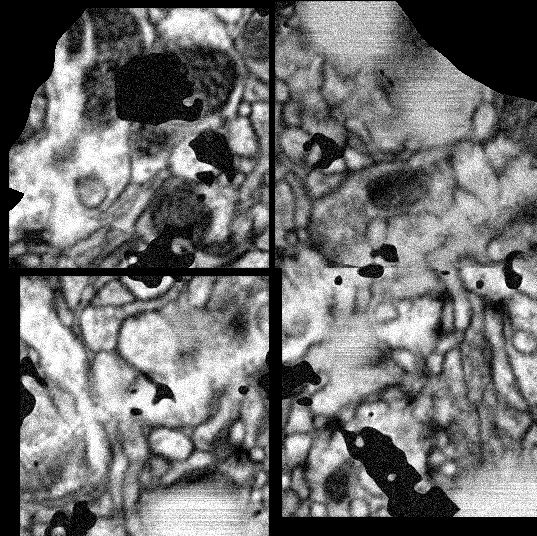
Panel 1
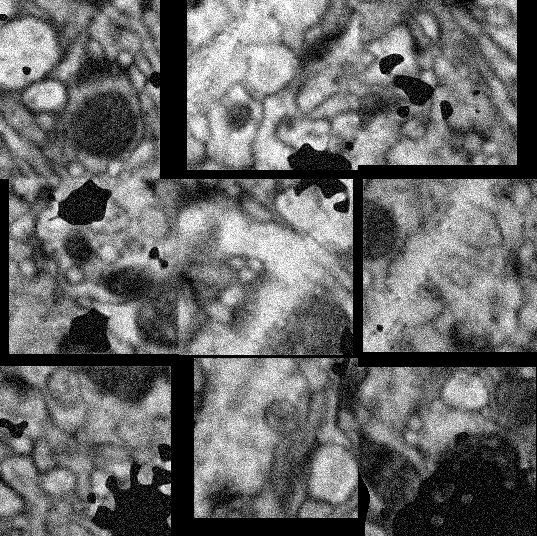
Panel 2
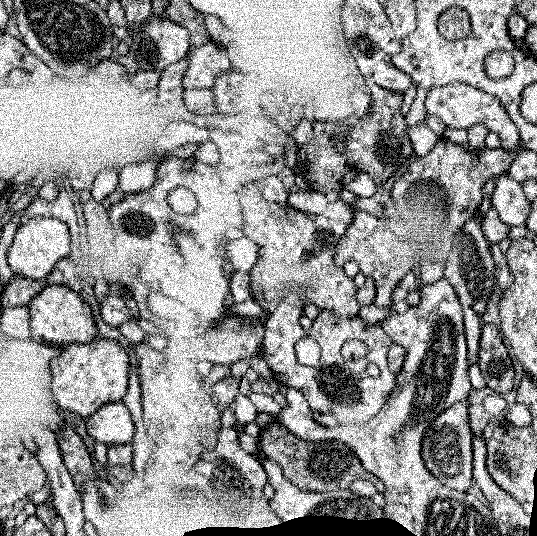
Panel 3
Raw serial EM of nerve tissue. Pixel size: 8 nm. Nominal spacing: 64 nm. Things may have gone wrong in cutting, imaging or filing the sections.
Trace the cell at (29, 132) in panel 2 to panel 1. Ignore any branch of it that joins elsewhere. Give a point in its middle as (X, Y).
(134, 445)

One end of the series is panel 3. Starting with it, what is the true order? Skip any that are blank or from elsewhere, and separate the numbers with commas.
3, 2, 1

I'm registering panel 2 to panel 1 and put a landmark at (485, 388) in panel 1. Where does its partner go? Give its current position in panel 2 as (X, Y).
(486, 75)

